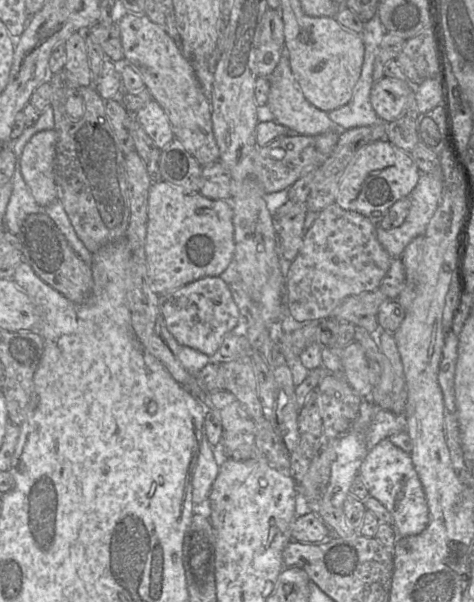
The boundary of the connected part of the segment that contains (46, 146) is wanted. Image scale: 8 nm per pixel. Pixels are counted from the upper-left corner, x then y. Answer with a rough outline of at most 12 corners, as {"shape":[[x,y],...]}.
{"shape":[[54,130],[37,132],[19,158],[40,206],[57,199]]}

